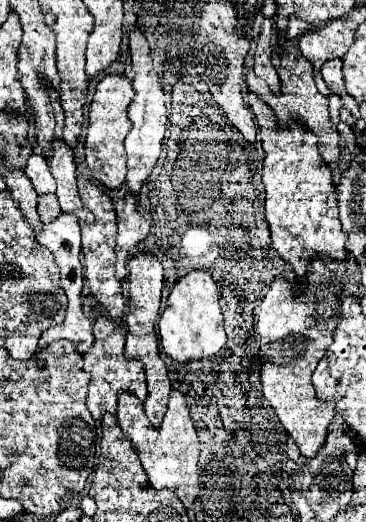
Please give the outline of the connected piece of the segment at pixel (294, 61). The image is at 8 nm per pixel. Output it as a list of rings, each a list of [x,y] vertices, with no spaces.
[[[291,42],[289,46],[285,47],[282,52],[273,52],[272,63],[277,69],[277,74],[281,78],[281,94],[261,94],[259,90],[255,90],[255,94],[265,100],[277,120],[285,126],[289,120],[301,120],[317,138],[319,138],[319,152],[321,152],[321,158],[325,162],[335,162],[339,158],[339,132],[337,132],[337,126],[331,122],[329,118],[329,102],[325,96],[321,96],[315,88],[315,80],[313,73],[313,66],[305,60],[301,55],[298,45]]]

